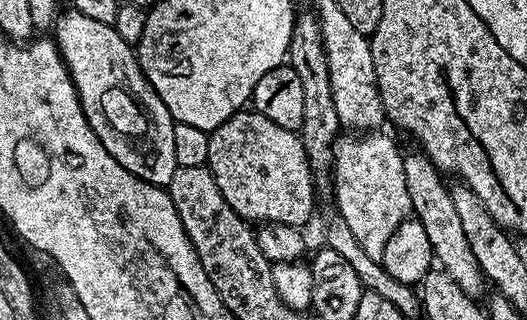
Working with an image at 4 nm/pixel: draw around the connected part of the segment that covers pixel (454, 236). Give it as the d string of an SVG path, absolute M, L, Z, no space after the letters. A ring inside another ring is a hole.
M413 150L412 153L409 151L405 155L404 169L406 190L410 193L411 215L418 222L422 222L422 227L426 229L435 263L448 272L454 278L454 282L458 282L458 286L467 296L483 297L486 281L478 266L478 258L474 258L474 253L470 250L470 242L466 242L466 234L458 219L454 201L450 199L450 187L447 183L444 184L445 177L440 169L430 162L430 158L419 150Z

